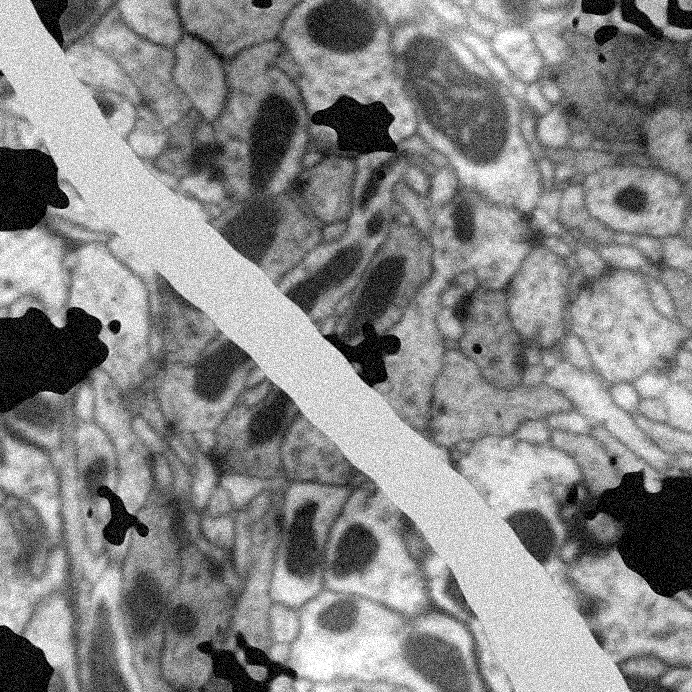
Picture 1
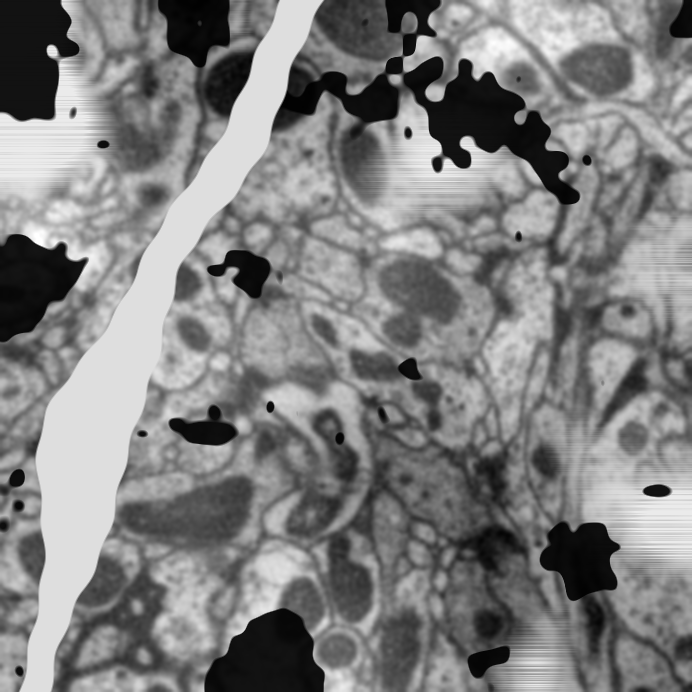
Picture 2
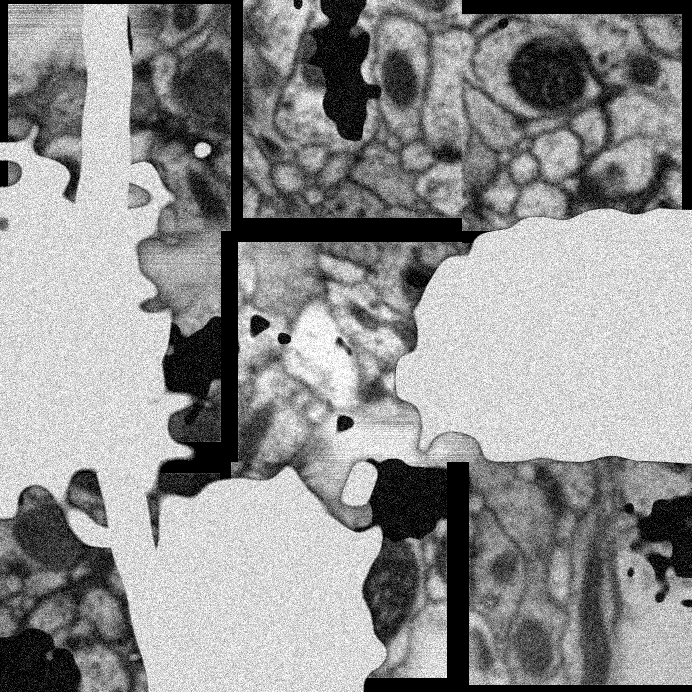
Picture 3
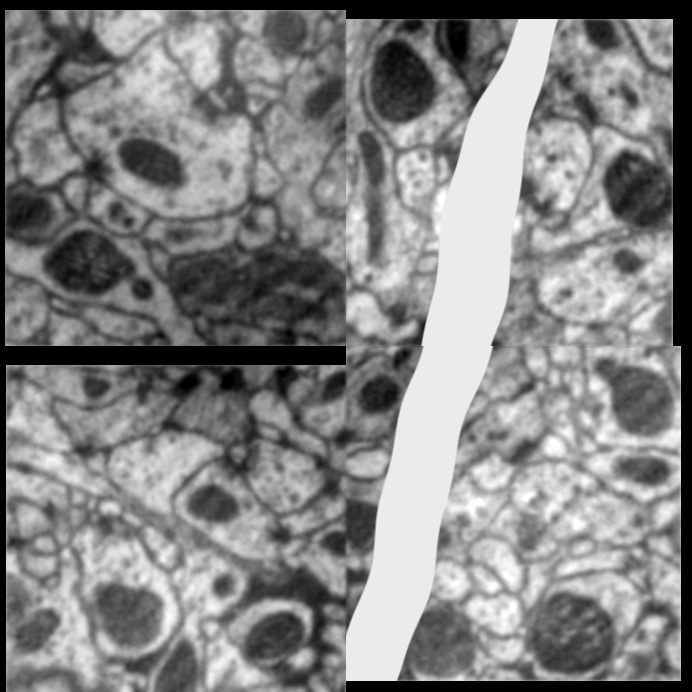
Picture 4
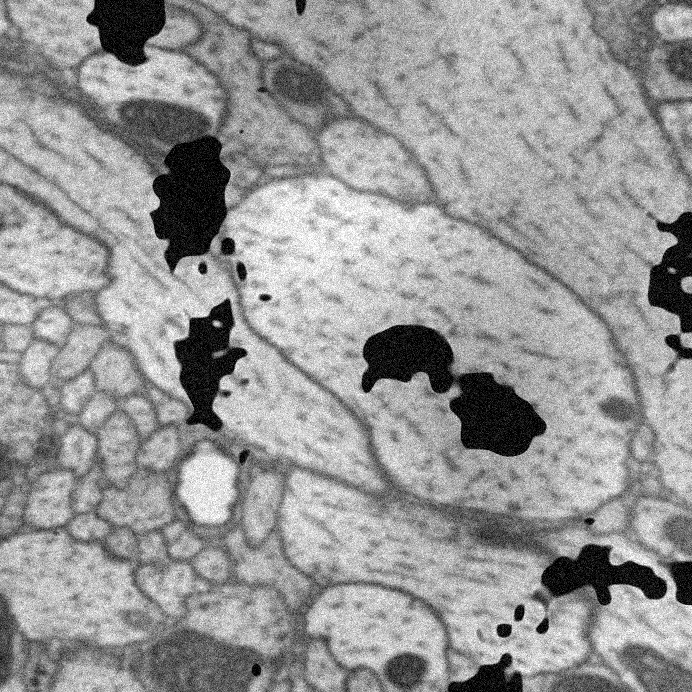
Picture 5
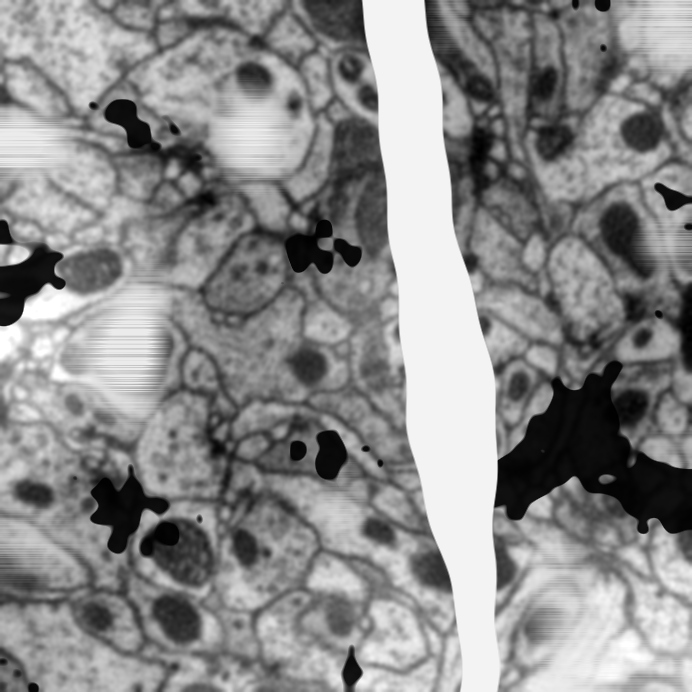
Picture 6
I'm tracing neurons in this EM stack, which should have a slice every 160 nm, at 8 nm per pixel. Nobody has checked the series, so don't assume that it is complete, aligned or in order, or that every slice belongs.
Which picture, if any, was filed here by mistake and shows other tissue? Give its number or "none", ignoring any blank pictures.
5

